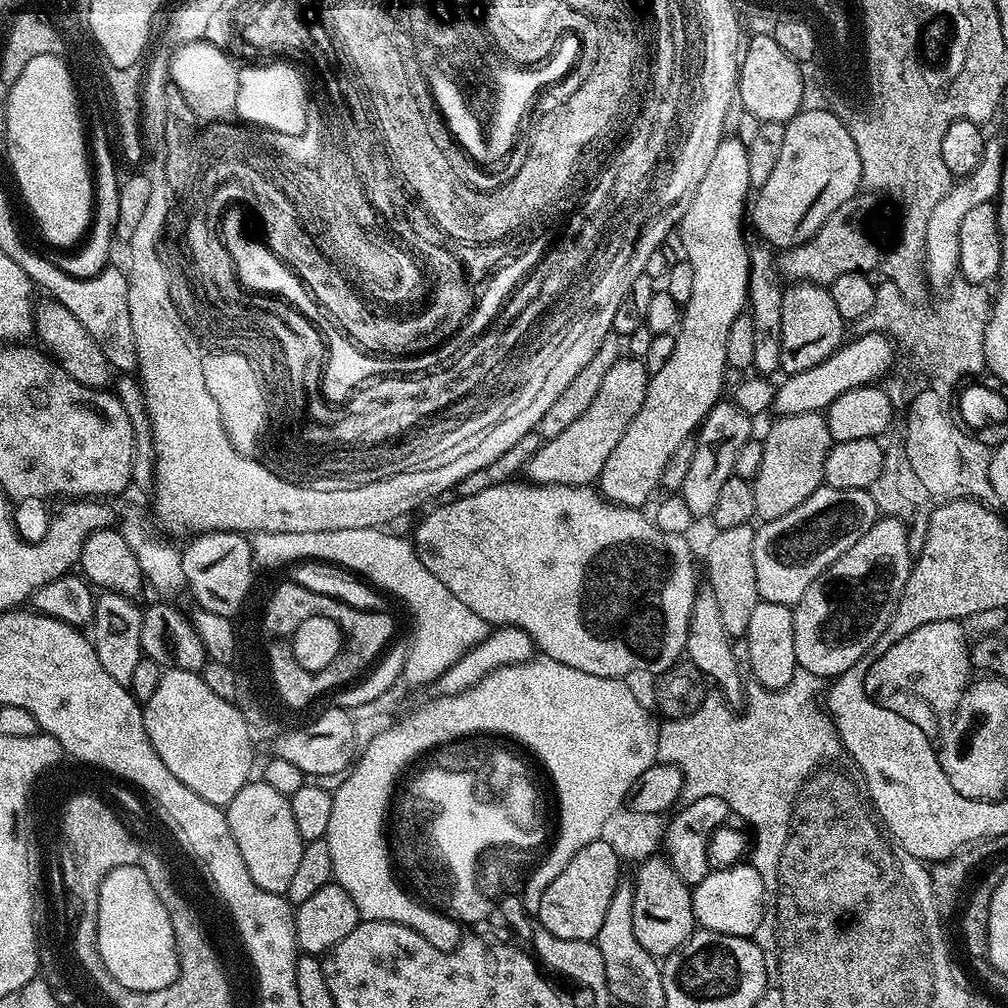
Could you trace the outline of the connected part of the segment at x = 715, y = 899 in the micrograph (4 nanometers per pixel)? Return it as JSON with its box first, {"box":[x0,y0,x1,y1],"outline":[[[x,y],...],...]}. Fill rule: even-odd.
{"box":[692,862,766,937],"outline":[[[748,862],[717,867],[692,888],[692,913],[697,925],[718,934],[755,937],[765,907],[766,893],[762,874],[758,874],[758,870]]]}

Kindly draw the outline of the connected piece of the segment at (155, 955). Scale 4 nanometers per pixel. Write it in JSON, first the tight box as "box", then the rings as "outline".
{"box":[96,865,180,991],"outline":[[[134,865],[118,866],[106,874],[98,894],[98,918],[96,926],[96,942],[98,954],[102,956],[106,968],[118,982],[130,990],[156,991],[170,986],[180,972],[179,955],[176,953],[174,930],[170,926],[170,918],[162,898],[154,890],[150,878],[146,878],[144,870]]]}

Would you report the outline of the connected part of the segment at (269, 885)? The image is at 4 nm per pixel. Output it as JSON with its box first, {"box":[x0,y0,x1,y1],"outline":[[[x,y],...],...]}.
{"box":[226,782,306,893],"outline":[[[249,782],[234,794],[226,811],[230,834],[234,834],[234,842],[238,842],[238,851],[242,854],[242,862],[246,862],[246,870],[250,870],[250,878],[254,878],[262,890],[287,893],[306,843],[298,834],[289,797],[278,794],[278,790],[262,782]]]}

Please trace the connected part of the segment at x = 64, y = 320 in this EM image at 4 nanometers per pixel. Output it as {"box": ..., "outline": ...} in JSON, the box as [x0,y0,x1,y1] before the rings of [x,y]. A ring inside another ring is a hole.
{"box":[34,298,114,389],"outline":[[[44,298],[41,304],[39,301],[35,305],[34,311],[36,314],[35,333],[38,335],[38,340],[40,336],[39,343],[43,351],[60,364],[62,370],[66,370],[66,374],[74,378],[74,382],[82,382],[82,386],[87,388],[103,389],[107,389],[113,383],[114,369],[112,363],[106,358],[106,354],[102,354],[102,346],[98,346],[94,334],[90,334],[90,330],[86,330],[86,326],[82,326],[82,322],[78,322],[78,318],[74,318],[74,314],[66,310],[66,306],[62,306],[51,298]]]}

